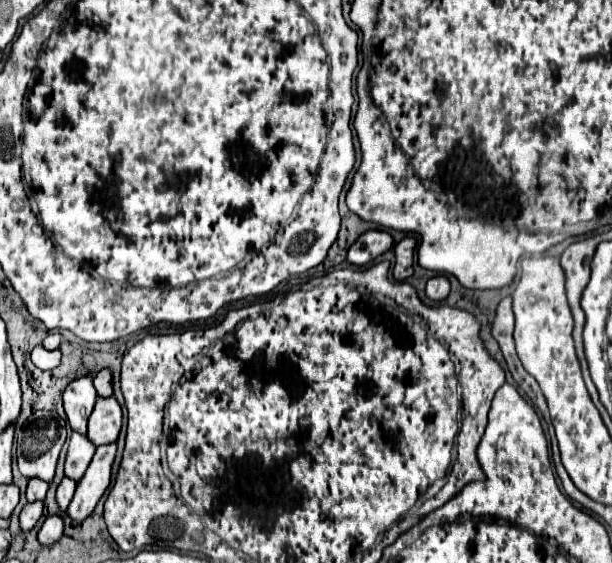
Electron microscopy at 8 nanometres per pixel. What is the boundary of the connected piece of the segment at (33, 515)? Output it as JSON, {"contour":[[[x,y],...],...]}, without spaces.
{"contour":[[[43,502],[25,504],[25,506],[23,506],[23,510],[21,510],[21,514],[19,514],[21,530],[23,530],[23,532],[31,530],[31,528],[37,524],[37,520],[41,518],[41,514],[43,514]]]}

